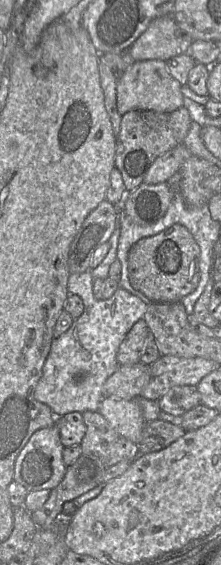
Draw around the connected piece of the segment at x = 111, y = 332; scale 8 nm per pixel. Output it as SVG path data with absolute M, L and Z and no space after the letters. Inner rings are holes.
M90 271L70 273L68 292L78 295L82 299L84 311L73 321L71 327L63 335L53 339L43 366L43 374L34 390L35 399L48 405L57 418L73 411L81 413L85 411L98 412L100 402L104 397L104 383L119 367L117 361L118 348L132 326L144 318L148 307L140 298L121 287L110 298L97 299L93 293L93 280Z

